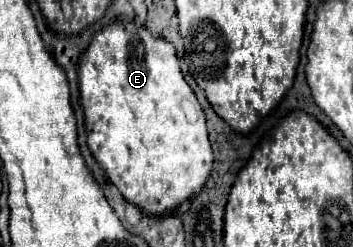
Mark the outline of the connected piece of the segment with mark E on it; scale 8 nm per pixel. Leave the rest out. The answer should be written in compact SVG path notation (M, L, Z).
M115 21L101 29L79 63L81 105L85 111L87 147L107 179L121 195L145 215L173 213L181 203L203 191L213 167L213 149L207 139L205 113L183 79L175 47L163 37L153 37L143 27Z

